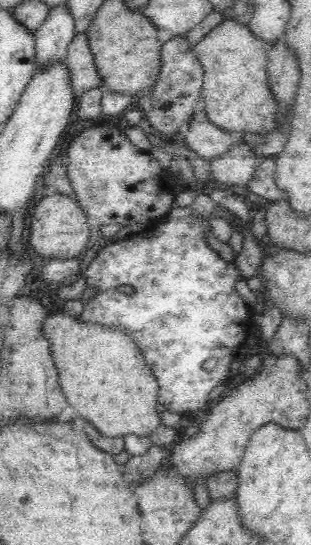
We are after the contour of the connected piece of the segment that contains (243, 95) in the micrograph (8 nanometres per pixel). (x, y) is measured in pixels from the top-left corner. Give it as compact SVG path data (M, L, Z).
M234 19L223 20L195 45L195 56L204 72L205 111L213 125L230 132L255 134L266 134L275 128L275 119L281 112L267 83L266 50L263 40L251 33L247 24Z

